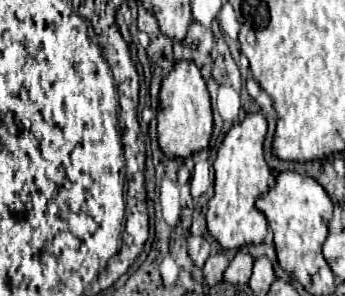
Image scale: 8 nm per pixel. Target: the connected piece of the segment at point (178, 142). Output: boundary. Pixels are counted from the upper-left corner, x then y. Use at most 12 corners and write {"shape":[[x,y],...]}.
{"shape":[[194,62],[160,88],[158,142],[166,158],[206,150],[212,108]]}

